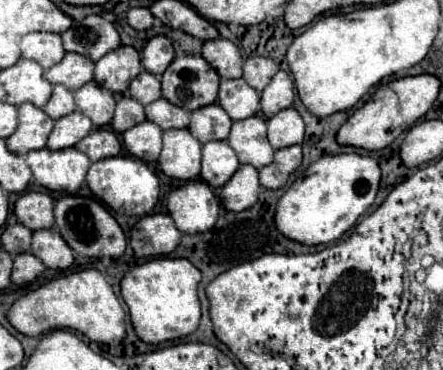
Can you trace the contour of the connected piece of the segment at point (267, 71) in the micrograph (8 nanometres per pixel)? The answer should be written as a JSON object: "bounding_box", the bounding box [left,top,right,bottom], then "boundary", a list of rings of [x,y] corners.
{"bounding_box":[244,57,278,91],"boundary":[[[248,57],[244,63],[244,79],[256,91],[262,91],[276,75],[278,65],[270,57]]]}

